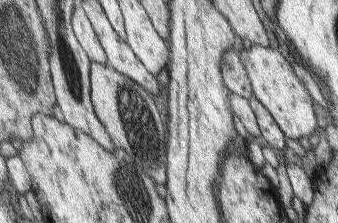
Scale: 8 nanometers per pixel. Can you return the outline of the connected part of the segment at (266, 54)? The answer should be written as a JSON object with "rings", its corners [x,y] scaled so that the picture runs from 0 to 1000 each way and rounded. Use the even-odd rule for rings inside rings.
{"rings":[[[746,202],[731,229],[710,224],[704,247],[722,305],[731,305],[728,327],[737,332],[754,435],[799,498],[861,646],[899,610],[917,619],[947,556],[935,529],[923,430],[882,350],[864,278],[828,224],[814,220],[811,202],[799,211]]]}

